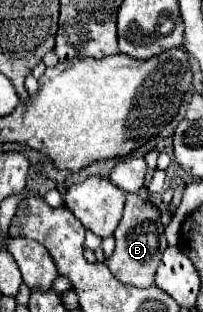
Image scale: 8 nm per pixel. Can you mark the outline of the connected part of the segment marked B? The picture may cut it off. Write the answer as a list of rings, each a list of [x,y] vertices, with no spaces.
[[[128,194],[124,216],[122,216],[122,220],[114,232],[114,238],[116,238],[114,254],[106,260],[106,266],[110,268],[110,272],[122,284],[140,286],[140,288],[152,286],[158,262],[162,258],[162,252],[168,246],[166,236],[164,236],[164,226],[160,222],[160,212],[146,206],[136,194]]]

